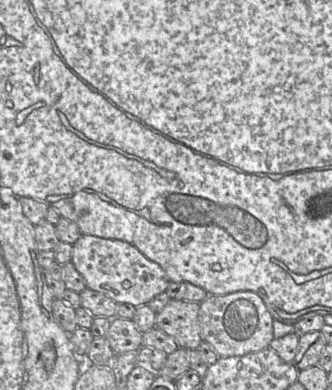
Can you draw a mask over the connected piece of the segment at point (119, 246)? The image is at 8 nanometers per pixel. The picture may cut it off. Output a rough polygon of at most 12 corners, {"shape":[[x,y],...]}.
{"shape":[[82,234],[71,262],[86,287],[145,305],[170,283],[130,242]]}

